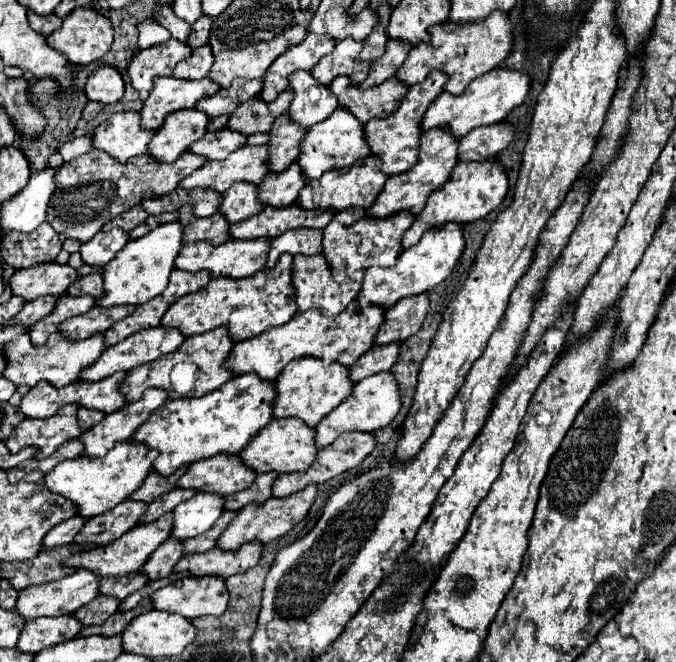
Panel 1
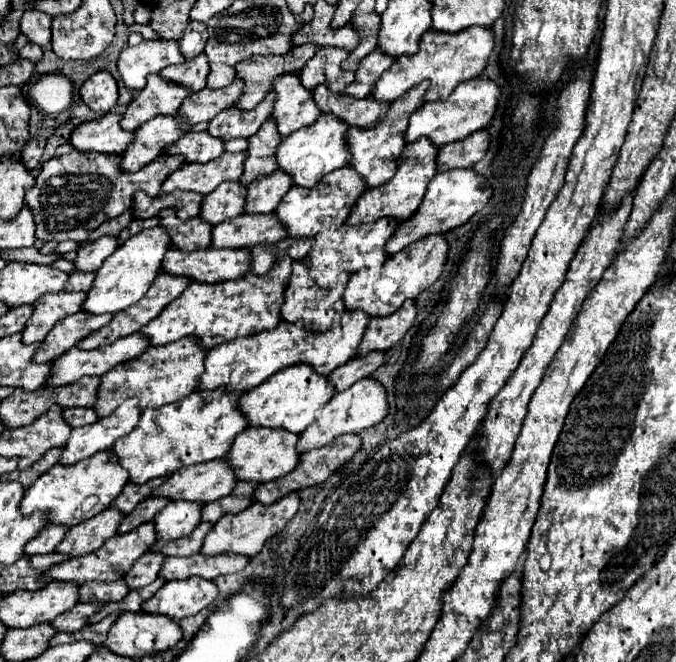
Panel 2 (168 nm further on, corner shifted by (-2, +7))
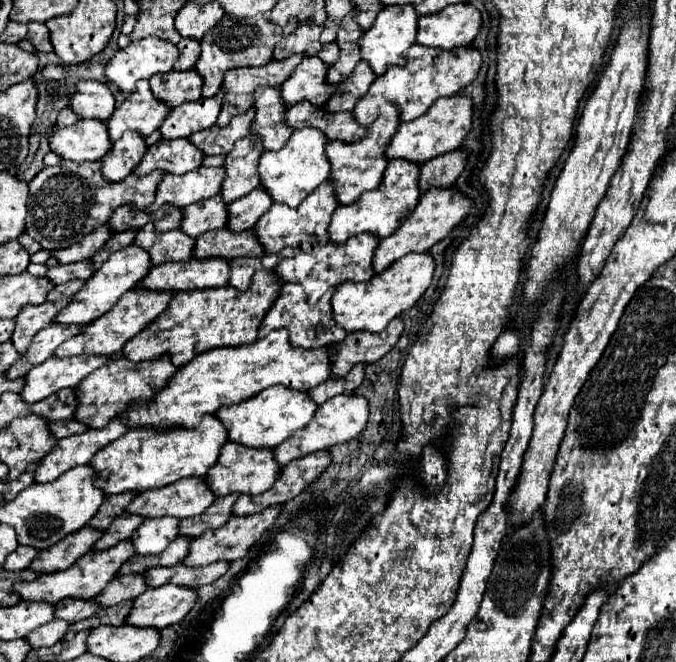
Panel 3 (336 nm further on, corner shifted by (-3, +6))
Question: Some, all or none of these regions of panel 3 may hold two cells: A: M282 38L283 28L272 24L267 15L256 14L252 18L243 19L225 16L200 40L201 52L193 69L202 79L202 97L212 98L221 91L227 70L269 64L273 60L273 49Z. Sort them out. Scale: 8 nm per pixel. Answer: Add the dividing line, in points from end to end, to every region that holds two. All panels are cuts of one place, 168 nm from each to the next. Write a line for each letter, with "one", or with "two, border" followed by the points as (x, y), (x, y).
A: one

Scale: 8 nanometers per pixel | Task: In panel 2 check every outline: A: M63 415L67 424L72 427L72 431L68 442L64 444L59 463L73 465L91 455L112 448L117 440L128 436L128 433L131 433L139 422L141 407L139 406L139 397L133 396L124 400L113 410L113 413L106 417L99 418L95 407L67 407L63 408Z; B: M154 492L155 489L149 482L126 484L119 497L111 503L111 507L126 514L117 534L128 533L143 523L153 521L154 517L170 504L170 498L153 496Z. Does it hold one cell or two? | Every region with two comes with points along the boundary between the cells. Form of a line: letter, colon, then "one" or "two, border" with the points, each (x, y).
A: two, border (99, 418), (89, 424), (72, 428)
B: two, border (152, 496), (144, 498), (126, 514)

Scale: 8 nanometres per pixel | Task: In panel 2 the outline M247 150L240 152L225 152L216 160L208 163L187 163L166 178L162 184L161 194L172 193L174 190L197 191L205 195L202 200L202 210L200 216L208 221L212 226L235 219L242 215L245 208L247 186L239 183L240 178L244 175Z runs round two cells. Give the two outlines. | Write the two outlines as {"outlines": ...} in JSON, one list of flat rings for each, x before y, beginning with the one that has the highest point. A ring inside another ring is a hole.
{"outlines":[[[247,150,225,152,208,163,187,163,166,178,161,194,174,190,197,191,209,195,225,181,239,181,244,175]],[[225,181,202,200,200,216,212,226,235,219,245,208,247,186,239,181]]]}

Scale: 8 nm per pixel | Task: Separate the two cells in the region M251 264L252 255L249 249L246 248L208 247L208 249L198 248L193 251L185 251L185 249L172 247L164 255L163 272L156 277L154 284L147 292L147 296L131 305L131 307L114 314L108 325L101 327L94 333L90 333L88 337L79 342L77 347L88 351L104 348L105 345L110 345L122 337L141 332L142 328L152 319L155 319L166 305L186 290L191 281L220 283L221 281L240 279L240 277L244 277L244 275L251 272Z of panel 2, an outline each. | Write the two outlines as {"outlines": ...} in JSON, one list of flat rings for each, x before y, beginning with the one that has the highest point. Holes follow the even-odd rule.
{"outlines":[[[176,247,170,248,164,255,163,272,169,272,173,275,184,275,200,283,220,283,221,281,230,281,240,279,251,272,252,255,246,248,216,248,195,249,185,251]],[[161,272,159,276,156,277,154,284,151,285,150,290,147,292,147,296,145,296,143,300,137,301,136,304,131,305,131,307,114,314,114,317,108,325,101,327,94,333,90,333,88,337,79,342,77,347,88,351,104,348,105,345,110,345,122,337,141,332,142,328,144,328,148,322,152,321,152,319,155,319,166,305,170,304,173,299,179,297,181,293,186,290,186,287,190,285,190,282,191,279,188,279,188,277,184,275,173,275,169,272]]]}

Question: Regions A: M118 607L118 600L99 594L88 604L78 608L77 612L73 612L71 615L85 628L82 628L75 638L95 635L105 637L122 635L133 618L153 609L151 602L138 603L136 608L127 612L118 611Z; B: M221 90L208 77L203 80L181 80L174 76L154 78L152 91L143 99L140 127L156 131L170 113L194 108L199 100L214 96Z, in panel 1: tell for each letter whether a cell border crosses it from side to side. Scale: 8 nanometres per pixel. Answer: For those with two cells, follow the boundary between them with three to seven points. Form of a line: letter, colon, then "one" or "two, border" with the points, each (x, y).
A: two, border (117, 611), (98, 625), (85, 626)
B: one

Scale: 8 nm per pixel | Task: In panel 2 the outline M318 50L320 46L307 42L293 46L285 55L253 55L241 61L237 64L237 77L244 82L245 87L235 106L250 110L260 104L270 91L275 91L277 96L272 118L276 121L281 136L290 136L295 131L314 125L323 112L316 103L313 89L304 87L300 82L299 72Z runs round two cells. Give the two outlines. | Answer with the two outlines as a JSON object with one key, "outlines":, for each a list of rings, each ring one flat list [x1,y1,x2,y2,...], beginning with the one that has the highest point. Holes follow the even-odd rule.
{"outlines":[[[307,42,293,46,285,55,253,55,253,57,241,61,240,64,237,64,237,77,244,82,245,87,239,100,236,100,235,106,245,110,256,107,270,91,273,91,273,82,276,77,284,73,299,73,318,50,320,50,320,46]],[[284,73,273,82,276,102,272,114,281,136,314,125,323,115,315,100,313,89,304,87,299,73]]]}

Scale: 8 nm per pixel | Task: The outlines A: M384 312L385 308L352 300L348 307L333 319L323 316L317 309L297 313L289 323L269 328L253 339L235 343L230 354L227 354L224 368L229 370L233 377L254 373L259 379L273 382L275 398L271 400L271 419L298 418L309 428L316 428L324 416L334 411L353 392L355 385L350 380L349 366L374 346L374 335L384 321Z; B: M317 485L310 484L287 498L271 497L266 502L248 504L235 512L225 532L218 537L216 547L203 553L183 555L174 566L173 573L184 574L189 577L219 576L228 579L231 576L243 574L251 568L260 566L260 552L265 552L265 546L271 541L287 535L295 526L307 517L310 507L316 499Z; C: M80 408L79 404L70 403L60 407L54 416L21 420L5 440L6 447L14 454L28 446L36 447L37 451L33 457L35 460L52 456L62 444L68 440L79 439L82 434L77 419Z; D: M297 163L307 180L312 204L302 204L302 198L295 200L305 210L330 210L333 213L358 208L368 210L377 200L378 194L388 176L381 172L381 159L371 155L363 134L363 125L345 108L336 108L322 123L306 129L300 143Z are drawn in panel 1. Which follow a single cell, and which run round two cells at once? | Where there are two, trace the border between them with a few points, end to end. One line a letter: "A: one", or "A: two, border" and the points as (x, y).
A: two, border (348, 367), (337, 361), (325, 366), (317, 357), (299, 357), (292, 360), (272, 381)
B: two, border (264, 546), (260, 542), (246, 542), (234, 551), (226, 551), (216, 547)
C: one
D: two, border (371, 155), (348, 166), (335, 167), (318, 179), (307, 181)

